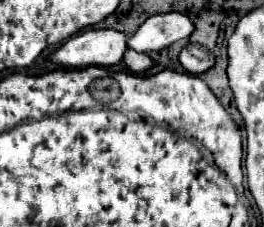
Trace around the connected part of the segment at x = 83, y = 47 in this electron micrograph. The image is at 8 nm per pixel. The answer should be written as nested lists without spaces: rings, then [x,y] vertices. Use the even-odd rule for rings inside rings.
[[[92,29],[68,39],[50,55],[50,61],[60,67],[116,65],[124,55],[128,35],[112,29]]]

